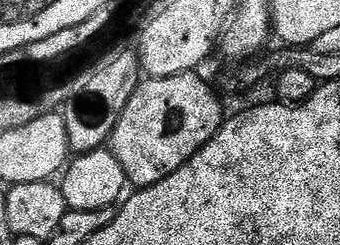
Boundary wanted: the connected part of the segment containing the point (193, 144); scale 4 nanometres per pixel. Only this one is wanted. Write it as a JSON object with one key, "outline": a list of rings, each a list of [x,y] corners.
{"outline":[[[186,71],[173,77],[147,77],[129,97],[129,105],[125,105],[125,113],[117,121],[109,140],[109,149],[113,157],[125,169],[125,177],[132,188],[152,187],[165,181],[181,165],[185,165],[218,133],[225,122],[223,103],[215,96],[215,91],[199,76],[199,73]]]}

